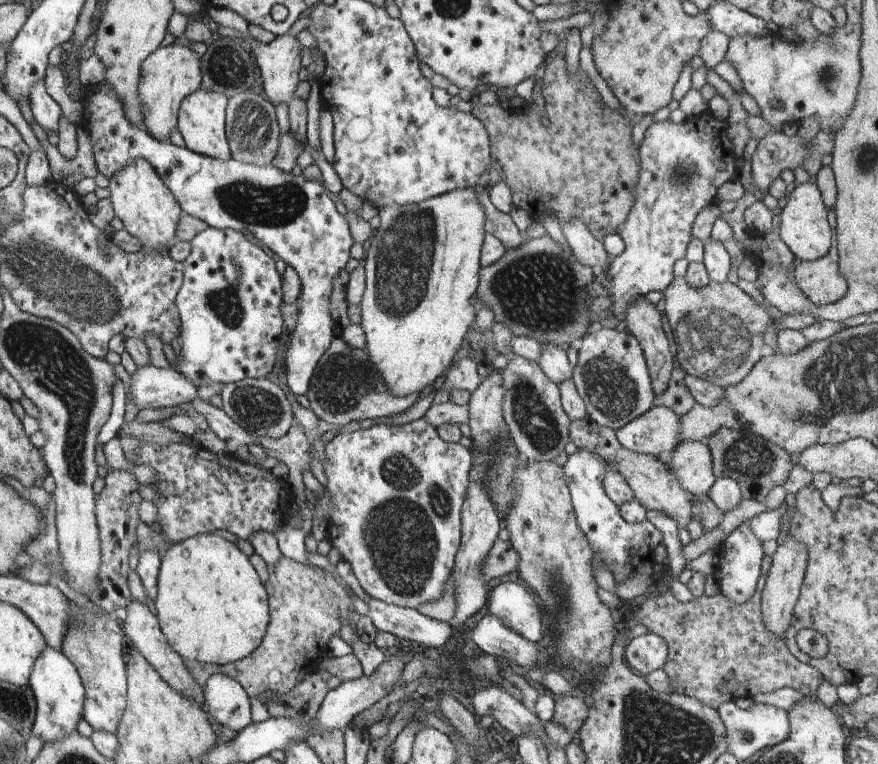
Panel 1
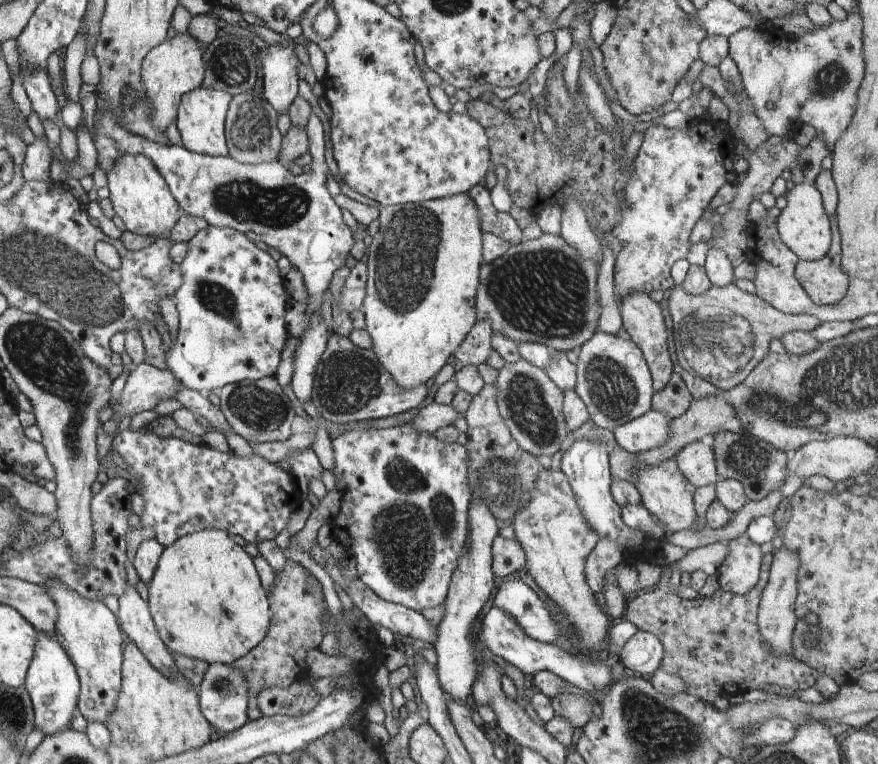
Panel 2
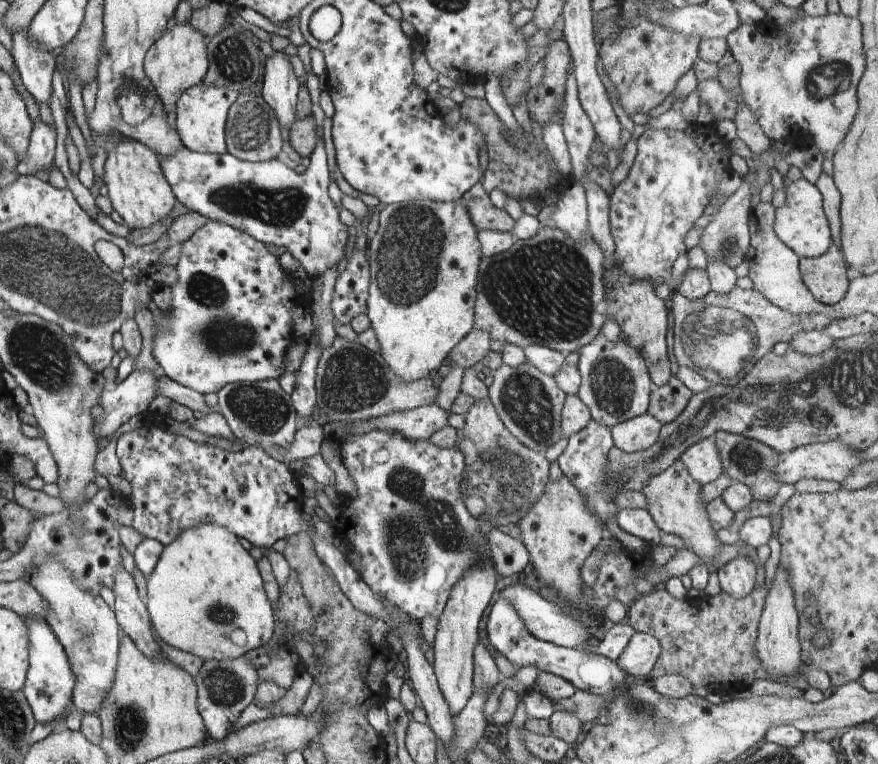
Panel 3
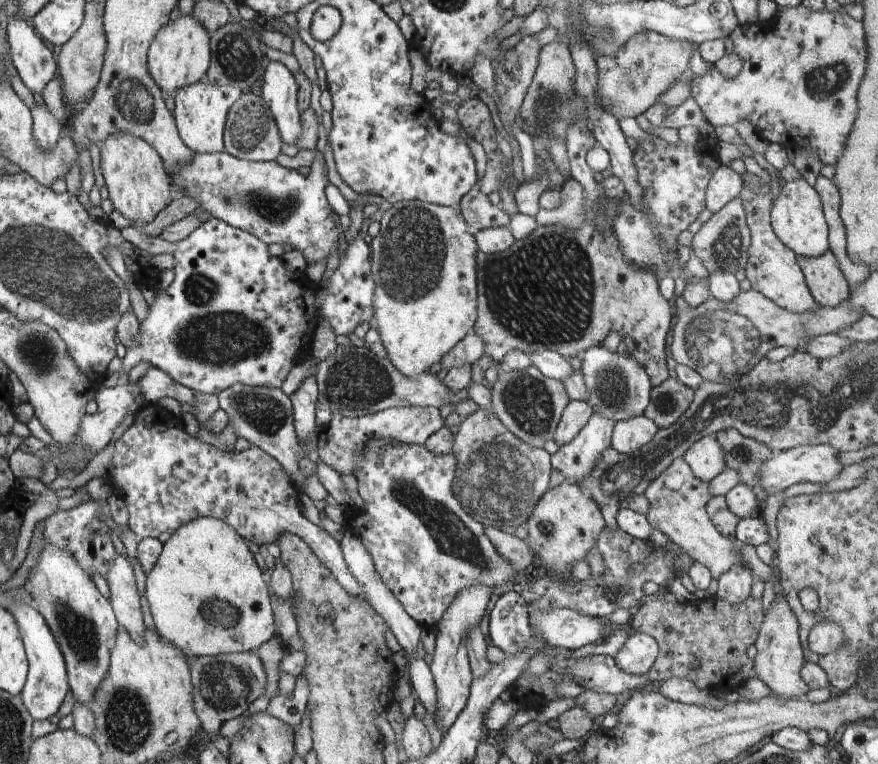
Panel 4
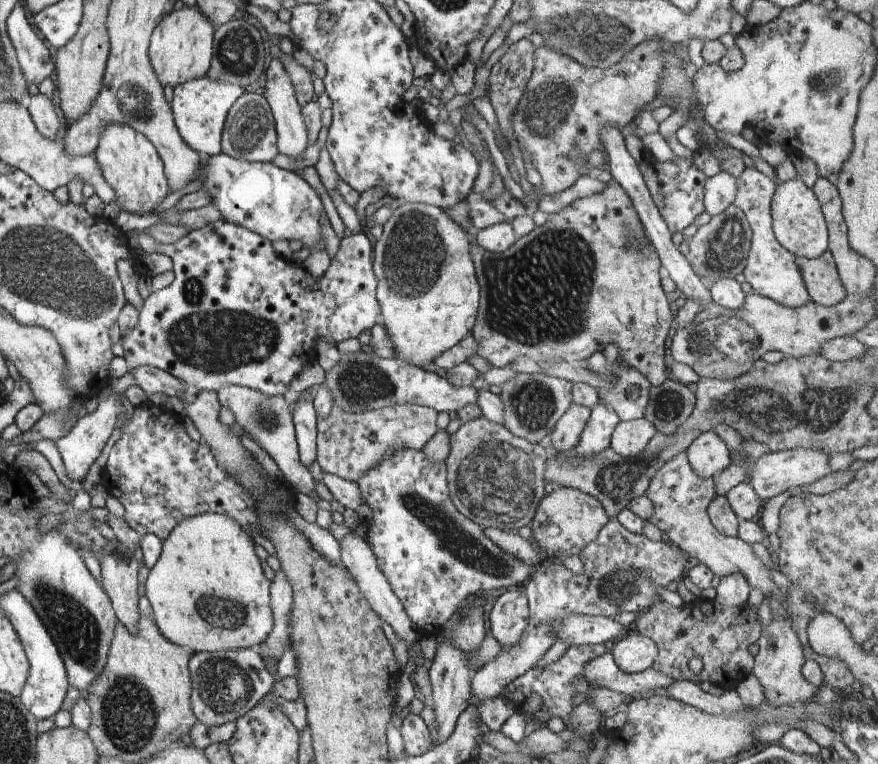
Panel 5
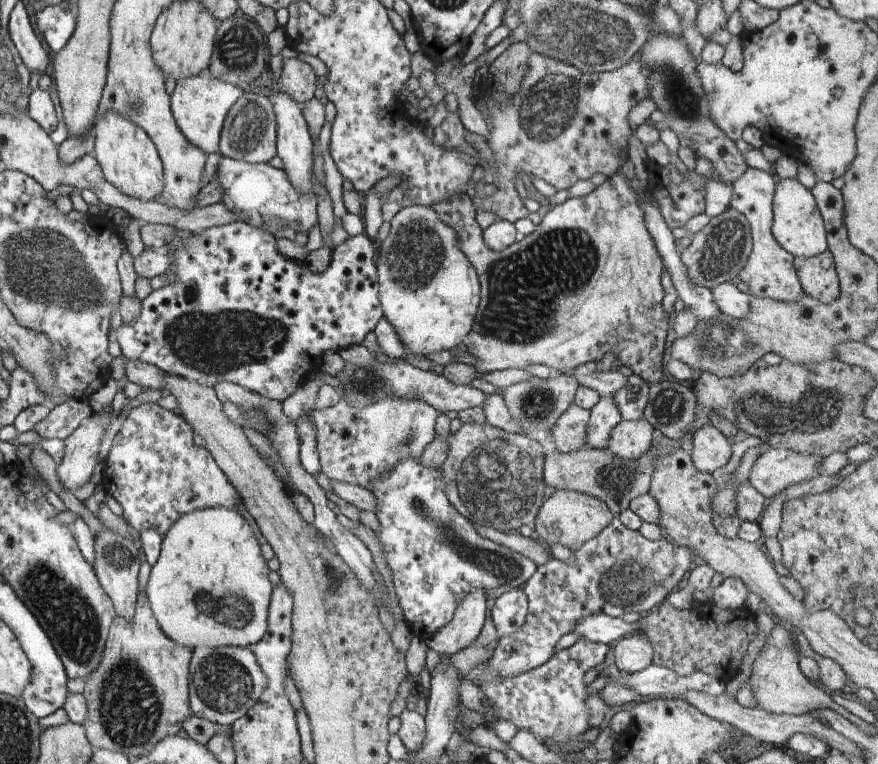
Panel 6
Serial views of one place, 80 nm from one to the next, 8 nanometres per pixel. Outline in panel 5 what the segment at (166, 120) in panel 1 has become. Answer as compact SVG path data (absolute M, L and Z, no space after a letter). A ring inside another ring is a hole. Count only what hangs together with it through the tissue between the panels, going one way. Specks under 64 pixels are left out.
M184 6L164 18L151 36L150 57L155 75L164 86L178 87L188 81L207 76L214 54L216 27L195 7Z

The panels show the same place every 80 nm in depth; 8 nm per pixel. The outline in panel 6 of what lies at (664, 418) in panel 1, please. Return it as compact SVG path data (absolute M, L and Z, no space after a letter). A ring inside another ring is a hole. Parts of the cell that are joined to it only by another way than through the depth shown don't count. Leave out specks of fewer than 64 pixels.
M645 419L621 421L608 438L609 454L620 460L640 460L651 449L657 431Z

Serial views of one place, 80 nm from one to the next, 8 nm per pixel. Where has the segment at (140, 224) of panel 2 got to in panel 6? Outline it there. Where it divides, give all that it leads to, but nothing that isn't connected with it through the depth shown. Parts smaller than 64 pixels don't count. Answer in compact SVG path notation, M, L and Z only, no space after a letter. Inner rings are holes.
M108 110L94 126L94 153L104 177L126 196L142 201L155 200L163 193L166 178L162 176L162 158L155 142L134 121L121 116L116 110Z

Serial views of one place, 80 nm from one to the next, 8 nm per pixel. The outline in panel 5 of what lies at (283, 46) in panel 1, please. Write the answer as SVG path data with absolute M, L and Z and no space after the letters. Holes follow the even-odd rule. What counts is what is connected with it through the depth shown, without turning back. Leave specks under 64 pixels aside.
M269 58L265 95L275 117L281 153L296 158L306 148L306 127L296 102L295 85L279 59Z

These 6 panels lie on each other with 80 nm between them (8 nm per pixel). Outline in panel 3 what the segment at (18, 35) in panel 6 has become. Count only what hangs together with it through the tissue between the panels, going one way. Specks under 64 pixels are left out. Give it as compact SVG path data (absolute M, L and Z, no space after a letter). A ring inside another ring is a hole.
M18 31L12 36L12 56L26 90L39 105L49 105L52 98L51 80L52 73L56 69L56 59L50 53L33 47L26 31Z

